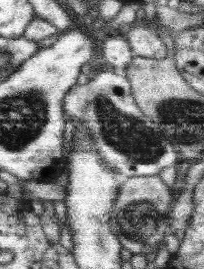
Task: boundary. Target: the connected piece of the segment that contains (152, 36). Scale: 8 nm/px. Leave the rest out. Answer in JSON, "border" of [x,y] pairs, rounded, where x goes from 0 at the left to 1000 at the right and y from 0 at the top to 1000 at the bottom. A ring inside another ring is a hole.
{"border":[[[765,86],[662,93],[662,100],[642,93],[623,123],[623,152],[662,212],[789,223],[824,208],[809,160],[770,126]]]}

